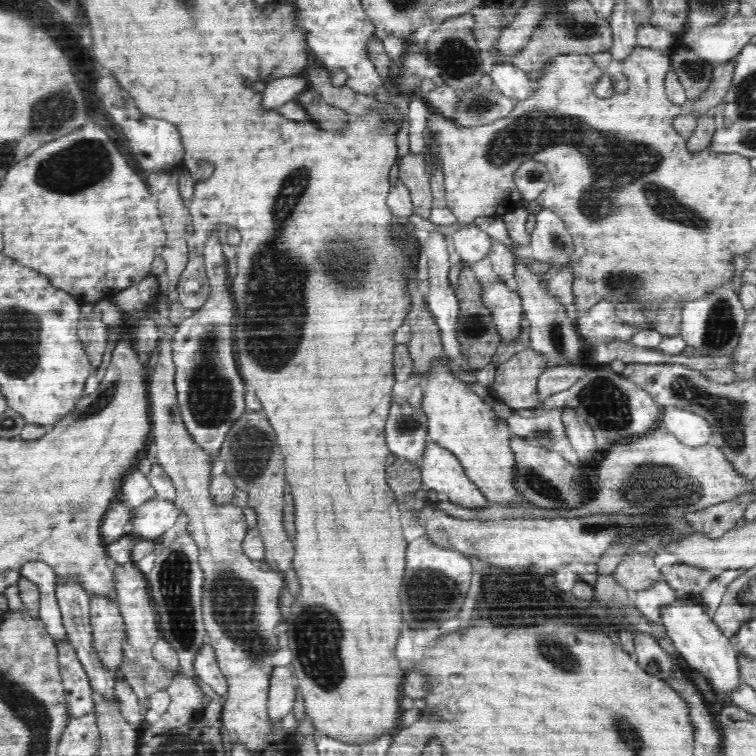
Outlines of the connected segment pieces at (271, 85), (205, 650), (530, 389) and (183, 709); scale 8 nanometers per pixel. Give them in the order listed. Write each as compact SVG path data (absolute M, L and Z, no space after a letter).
M304 74L288 76L269 81L262 94L262 104L266 110L272 110L286 104L287 102L297 100L298 94L308 90L307 78Z
M210 644L200 646L200 651L194 660L194 669L198 678L210 686L219 698L227 694L228 683L217 664L215 649Z
M531 346L518 348L508 361L497 366L490 393L515 412L541 407L544 398L537 389L538 379L546 367L548 361L541 352Z
M180 672L173 674L172 683L166 692L171 697L170 704L158 720L145 724L142 729L146 732L157 735L185 726L187 723L196 721L198 716L193 714L204 710L206 696L194 680Z

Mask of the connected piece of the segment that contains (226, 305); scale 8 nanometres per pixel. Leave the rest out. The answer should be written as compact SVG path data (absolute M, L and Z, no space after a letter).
M217 228L211 230L203 245L205 271L211 291L202 308L194 316L184 320L172 338L173 361L175 366L175 389L184 424L194 442L212 459L212 465L219 457L226 433L235 420L246 412L246 382L238 376L238 366L234 360L234 340L232 340L232 318L234 300L228 288L226 258L222 252Z

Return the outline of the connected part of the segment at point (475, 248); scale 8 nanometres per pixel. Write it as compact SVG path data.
M475 224L463 225L449 237L456 254L463 262L472 264L488 257L492 250L492 238Z

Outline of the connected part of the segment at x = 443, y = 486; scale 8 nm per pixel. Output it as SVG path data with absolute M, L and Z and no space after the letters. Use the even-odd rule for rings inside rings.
M428 441L420 460L421 481L429 489L443 492L448 501L468 508L482 508L489 500L469 479L465 468L449 449Z

